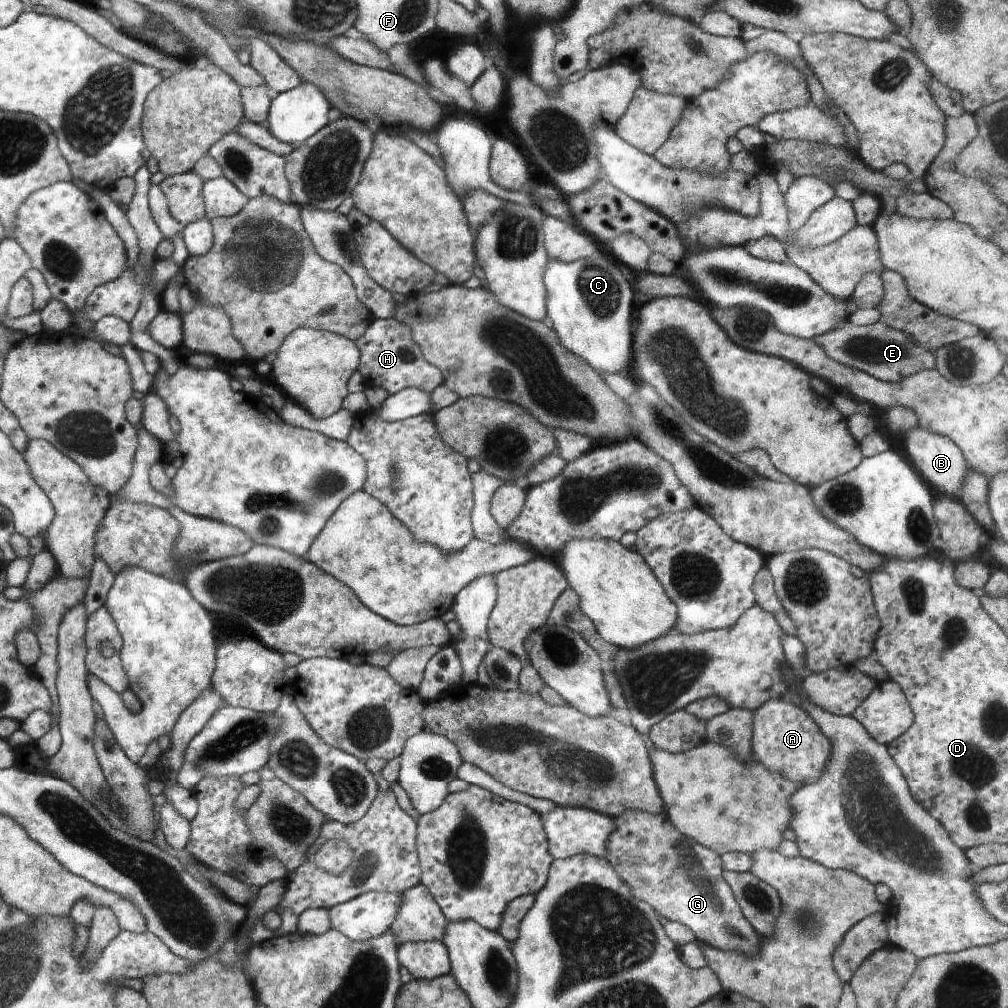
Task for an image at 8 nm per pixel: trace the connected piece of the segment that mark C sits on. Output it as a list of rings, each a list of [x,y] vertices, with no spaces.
[[[549,258],[542,278],[546,288],[546,319],[562,346],[599,374],[634,376],[632,355],[632,286],[608,258],[560,262]]]

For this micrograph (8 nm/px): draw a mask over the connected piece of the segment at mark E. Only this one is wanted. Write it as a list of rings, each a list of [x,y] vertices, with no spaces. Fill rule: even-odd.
[[[880,321],[863,326],[848,322],[838,329],[811,340],[816,342],[832,360],[867,372],[870,376],[884,382],[902,382],[903,378],[918,374],[922,370],[934,369],[936,364],[935,353],[920,346],[910,334],[902,330],[894,330]]]

